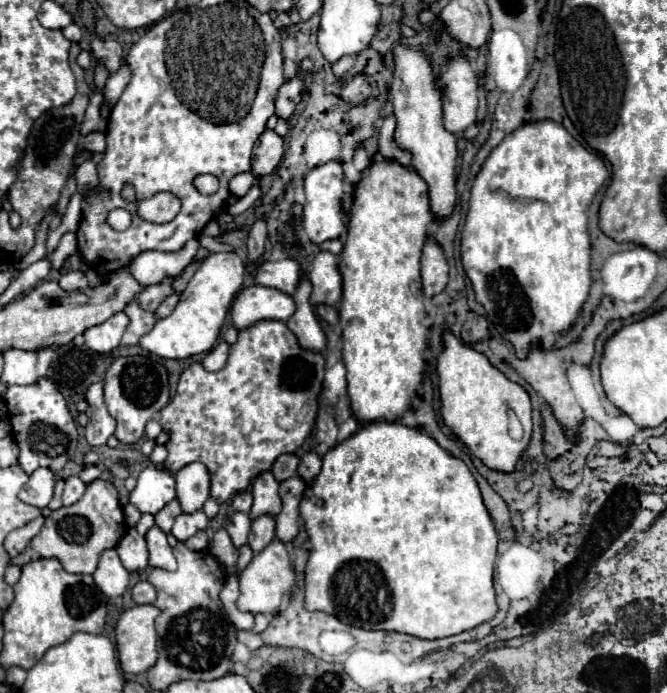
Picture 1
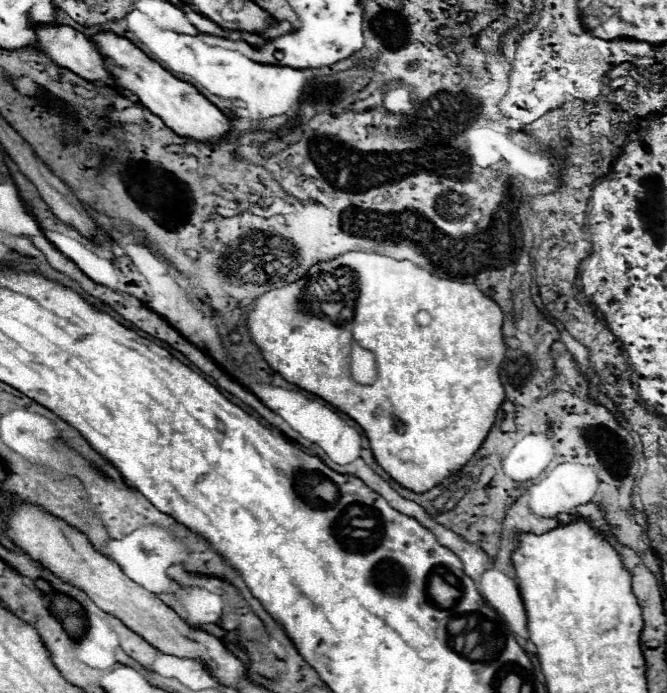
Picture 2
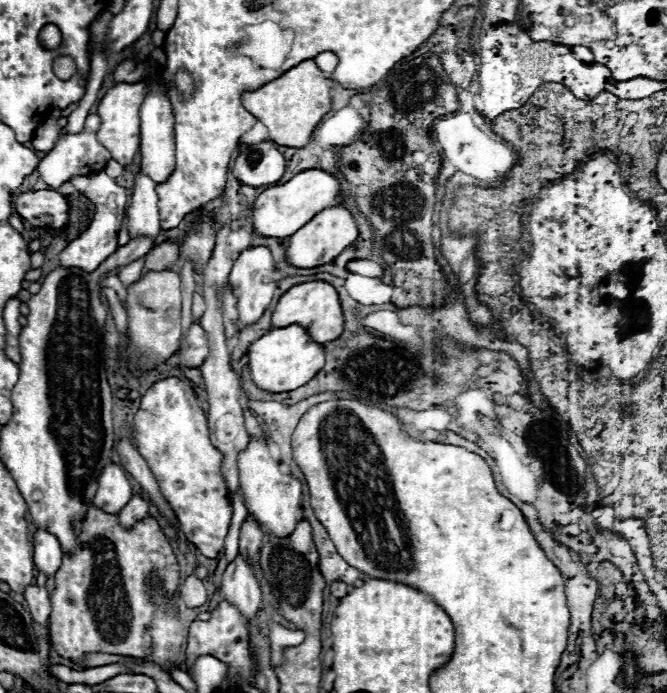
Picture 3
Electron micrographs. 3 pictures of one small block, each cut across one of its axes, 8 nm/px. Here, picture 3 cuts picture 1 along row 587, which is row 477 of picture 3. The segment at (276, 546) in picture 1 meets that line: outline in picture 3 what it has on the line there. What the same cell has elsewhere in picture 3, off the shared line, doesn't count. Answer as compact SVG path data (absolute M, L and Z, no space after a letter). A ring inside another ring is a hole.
M250 438L248 446L238 454L238 468L240 468L240 490L246 500L248 512L258 520L258 524L276 536L288 536L298 524L298 508L302 496L302 484L280 472L280 464L270 458L268 442Z

